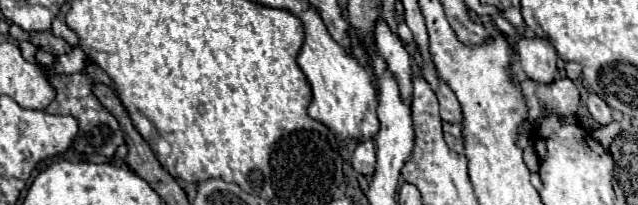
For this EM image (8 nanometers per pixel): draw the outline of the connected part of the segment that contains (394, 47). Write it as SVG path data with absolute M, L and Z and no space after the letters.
M377 17L375 25L373 25L373 37L375 37L377 53L385 59L389 71L393 73L403 99L407 103L411 103L411 75L413 75L413 71L411 71L409 51L405 49L399 35L391 31L391 27L385 23L383 17Z

